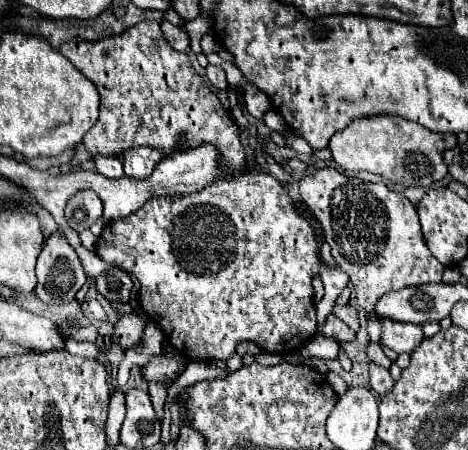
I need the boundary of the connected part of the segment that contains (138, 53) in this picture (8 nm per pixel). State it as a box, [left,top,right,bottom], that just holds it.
[59,20,247,176]

